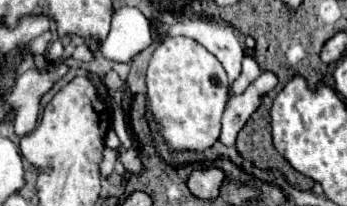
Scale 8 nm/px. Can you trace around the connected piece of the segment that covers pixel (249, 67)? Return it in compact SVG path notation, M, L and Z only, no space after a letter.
M245 56L241 76L239 76L239 78L235 80L235 84L233 84L233 92L235 92L235 94L243 94L261 74L263 74L263 70L257 66L257 60L251 58L251 56Z

